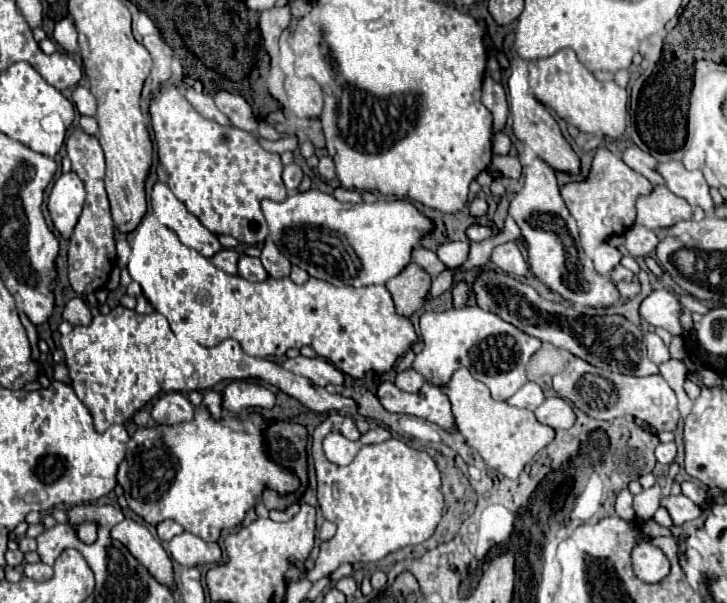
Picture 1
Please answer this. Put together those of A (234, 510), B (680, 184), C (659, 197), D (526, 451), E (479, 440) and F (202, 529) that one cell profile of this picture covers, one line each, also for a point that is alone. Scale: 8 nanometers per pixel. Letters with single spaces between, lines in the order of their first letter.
A F
B
C
D E

